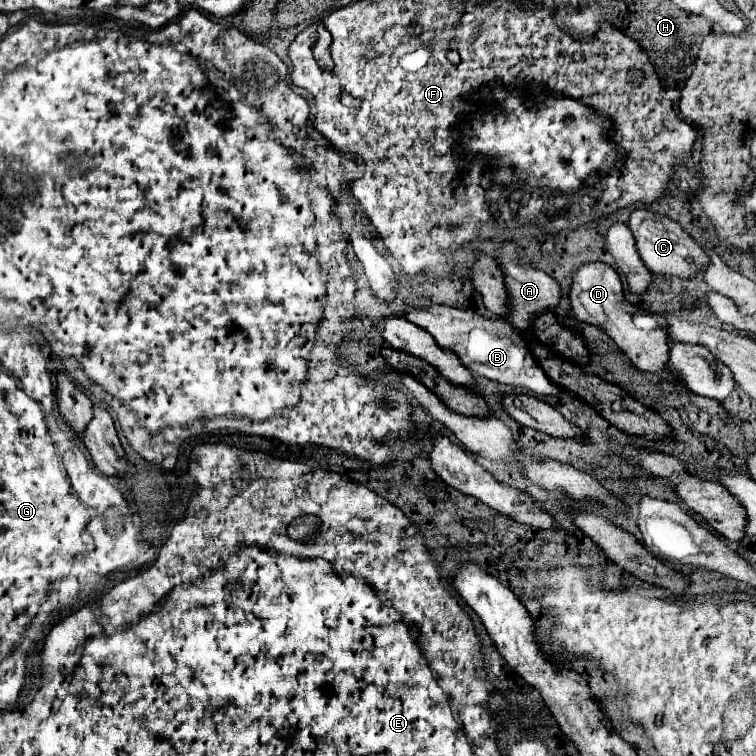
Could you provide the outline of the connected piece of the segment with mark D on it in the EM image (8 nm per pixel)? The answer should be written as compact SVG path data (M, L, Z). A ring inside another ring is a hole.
M605 263L579 265L573 275L569 303L571 303L573 313L569 313L567 317L601 327L617 343L617 347L623 349L623 353L635 363L635 367L639 367L643 371L659 373L665 379L677 383L675 377L671 377L671 373L667 373L663 369L663 361L667 361L667 339L669 339L665 333L665 327L659 325L657 329L651 329L651 331L643 331L643 329L635 327L631 317L633 317L633 313L637 313L637 307L633 307L629 301L625 301L621 279L613 267L609 267Z

